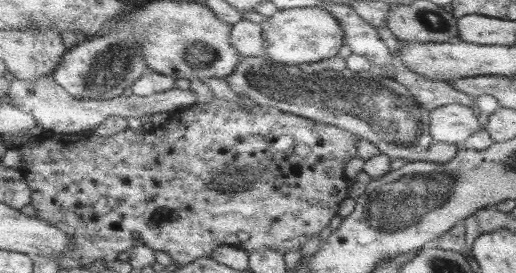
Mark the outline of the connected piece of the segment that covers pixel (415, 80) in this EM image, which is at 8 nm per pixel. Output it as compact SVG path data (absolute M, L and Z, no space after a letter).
M409 68L396 71L394 80L405 86L414 99L428 110L449 104L461 104L469 107L477 104L477 98L455 89L448 82L427 79Z

